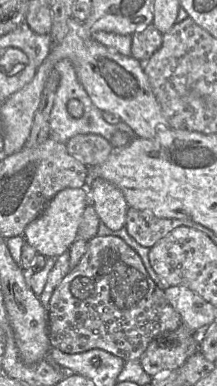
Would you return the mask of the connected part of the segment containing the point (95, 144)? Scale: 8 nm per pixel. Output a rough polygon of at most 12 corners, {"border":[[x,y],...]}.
{"border":[[96,134],[76,135],[65,145],[87,167],[104,163],[113,149]]}

